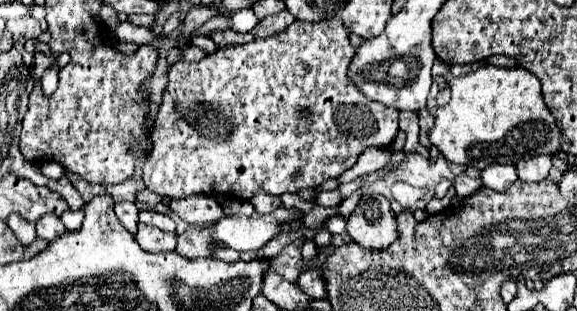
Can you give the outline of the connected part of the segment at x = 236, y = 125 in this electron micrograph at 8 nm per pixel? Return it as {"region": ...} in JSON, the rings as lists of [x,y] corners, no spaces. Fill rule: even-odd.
{"region":[[[337,18],[337,20],[321,20],[321,22],[301,22],[295,20],[285,32],[269,36],[269,38],[259,38],[241,46],[227,46],[227,48],[219,48],[213,54],[207,54],[203,60],[199,62],[185,62],[179,60],[169,68],[169,82],[167,88],[163,92],[163,102],[159,106],[157,118],[153,122],[151,128],[151,150],[147,154],[145,160],[145,168],[143,168],[143,182],[151,192],[157,192],[161,196],[167,198],[185,198],[191,194],[227,194],[233,196],[237,200],[251,200],[251,196],[259,190],[281,196],[285,192],[301,192],[301,190],[313,190],[317,188],[321,182],[329,180],[329,178],[337,178],[341,176],[345,170],[349,170],[359,154],[369,148],[369,146],[389,146],[395,136],[397,136],[397,110],[383,106],[379,102],[373,102],[369,98],[365,98],[365,94],[349,80],[347,70],[349,64],[355,56],[355,48],[349,42],[349,28]],[[303,112],[309,112],[307,116],[303,116]]]}

